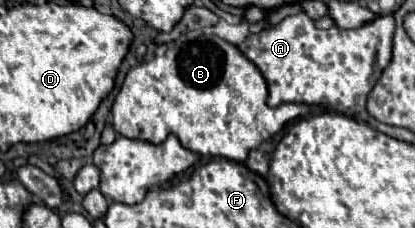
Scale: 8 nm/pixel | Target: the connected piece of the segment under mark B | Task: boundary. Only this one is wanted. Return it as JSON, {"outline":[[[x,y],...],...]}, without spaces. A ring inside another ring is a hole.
{"outline":[[[206,33],[194,41],[184,43],[182,47],[170,47],[164,55],[154,57],[152,61],[128,71],[122,89],[112,105],[114,129],[124,137],[144,139],[152,143],[160,143],[166,139],[166,135],[174,133],[180,143],[192,153],[226,157],[230,161],[244,163],[252,149],[258,149],[288,121],[312,113],[310,105],[300,103],[284,103],[272,109],[266,105],[266,97],[268,87],[260,69],[248,57],[244,57],[244,53],[236,45],[224,41],[218,35]]]}

